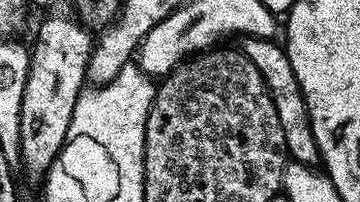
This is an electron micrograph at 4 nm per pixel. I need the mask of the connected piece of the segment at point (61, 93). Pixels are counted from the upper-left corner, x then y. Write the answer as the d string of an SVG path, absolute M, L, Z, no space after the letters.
M48 17L36 29L36 42L30 45L28 58L28 78L22 91L22 111L20 112L20 159L19 168L24 168L24 177L30 184L39 186L48 176L48 168L54 163L56 154L64 145L74 115L76 101L86 85L88 57L92 53L94 37L79 20L68 17Z

